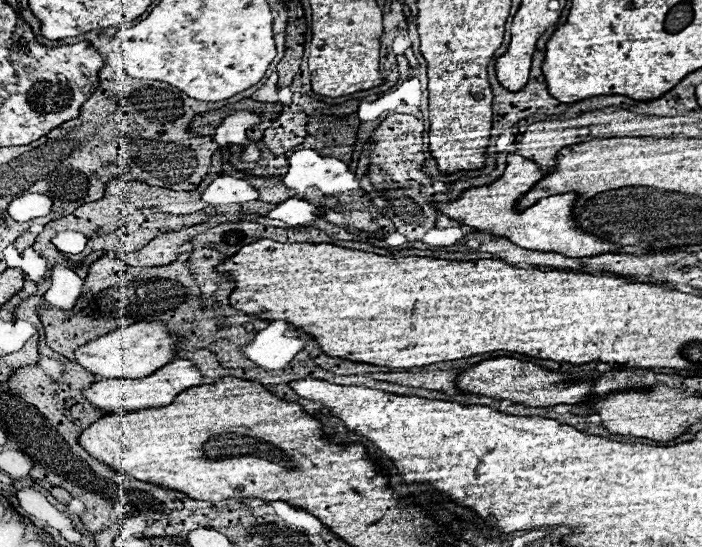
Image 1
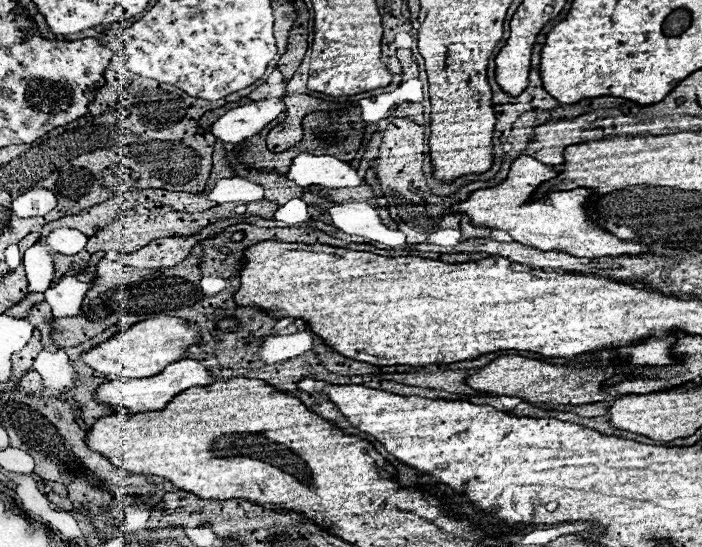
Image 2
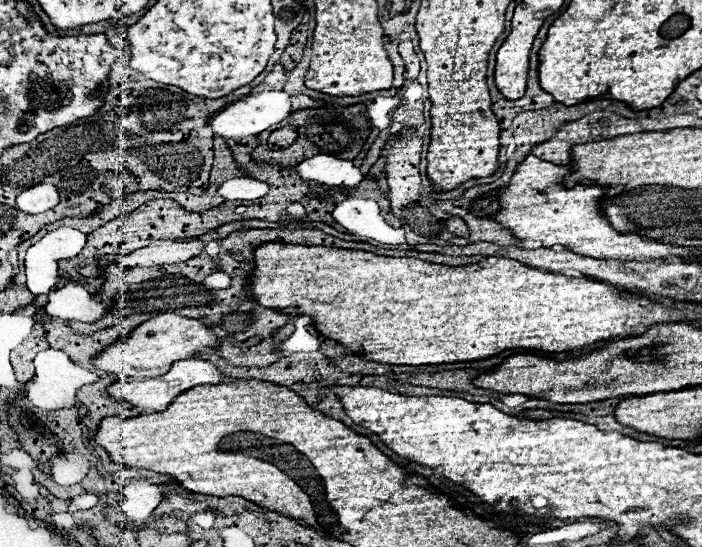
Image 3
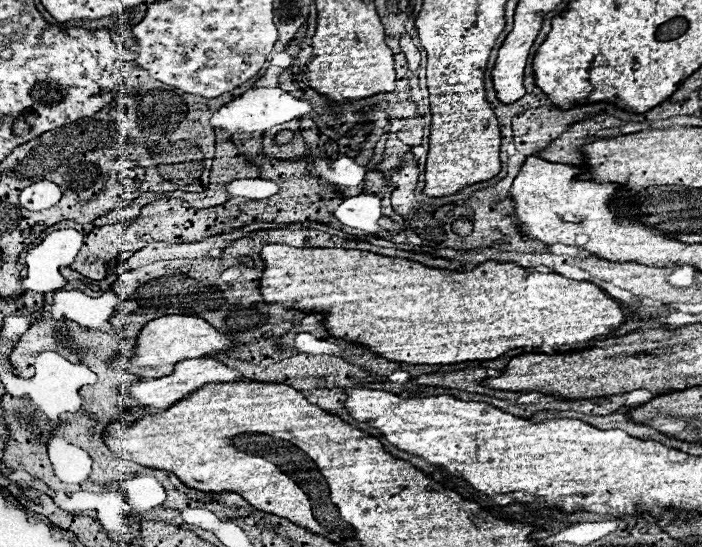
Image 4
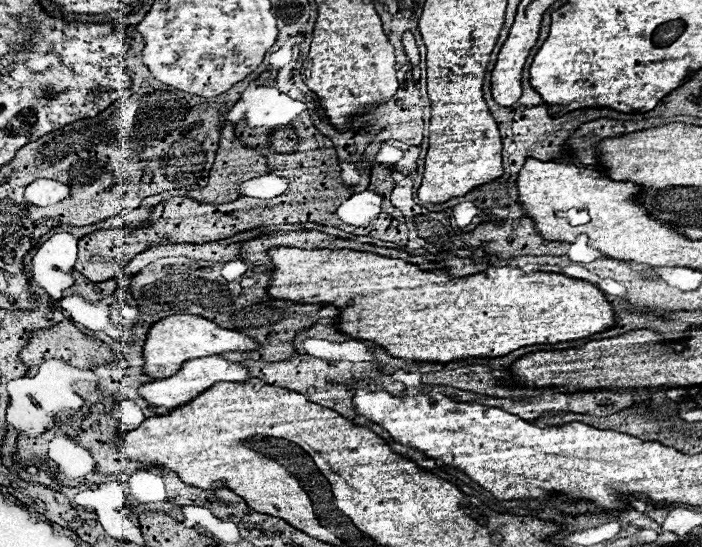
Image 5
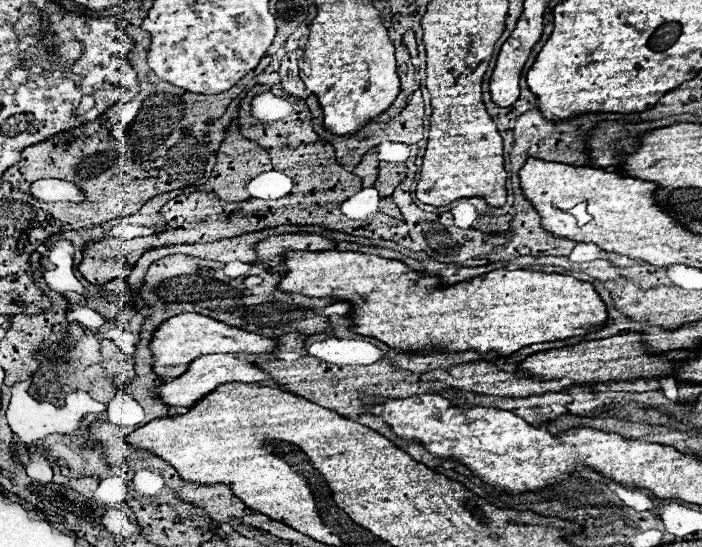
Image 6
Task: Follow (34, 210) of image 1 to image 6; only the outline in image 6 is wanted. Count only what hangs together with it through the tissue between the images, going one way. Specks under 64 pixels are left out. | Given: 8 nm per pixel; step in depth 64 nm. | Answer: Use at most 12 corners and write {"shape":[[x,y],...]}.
{"shape":[[38,180],[30,192],[46,202],[84,202],[86,194],[78,184]]}

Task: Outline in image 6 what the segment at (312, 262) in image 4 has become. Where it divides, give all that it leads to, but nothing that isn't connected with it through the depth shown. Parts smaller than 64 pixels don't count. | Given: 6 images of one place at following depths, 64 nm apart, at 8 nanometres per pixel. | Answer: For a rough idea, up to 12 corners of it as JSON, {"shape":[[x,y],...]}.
{"shape":[[288,252],[278,286],[350,302],[400,352],[508,356],[606,322],[594,286],[500,268],[442,288],[362,252]]}

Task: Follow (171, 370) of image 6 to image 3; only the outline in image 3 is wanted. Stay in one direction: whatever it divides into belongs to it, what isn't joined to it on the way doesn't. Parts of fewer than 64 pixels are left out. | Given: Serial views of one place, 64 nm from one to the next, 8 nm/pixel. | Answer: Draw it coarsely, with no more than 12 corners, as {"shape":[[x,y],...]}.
{"shape":[[166,312],[106,348],[94,366],[156,378],[218,348],[200,320]]}

